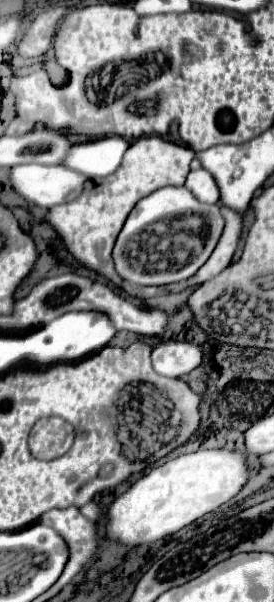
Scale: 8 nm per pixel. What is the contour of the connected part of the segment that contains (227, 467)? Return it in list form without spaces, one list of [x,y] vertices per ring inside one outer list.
[[[209,449],[179,455],[147,471],[131,485],[129,491],[115,497],[107,509],[107,537],[137,547],[173,535],[185,525],[191,525],[199,517],[231,501],[247,485],[249,475],[247,457],[239,451]]]

